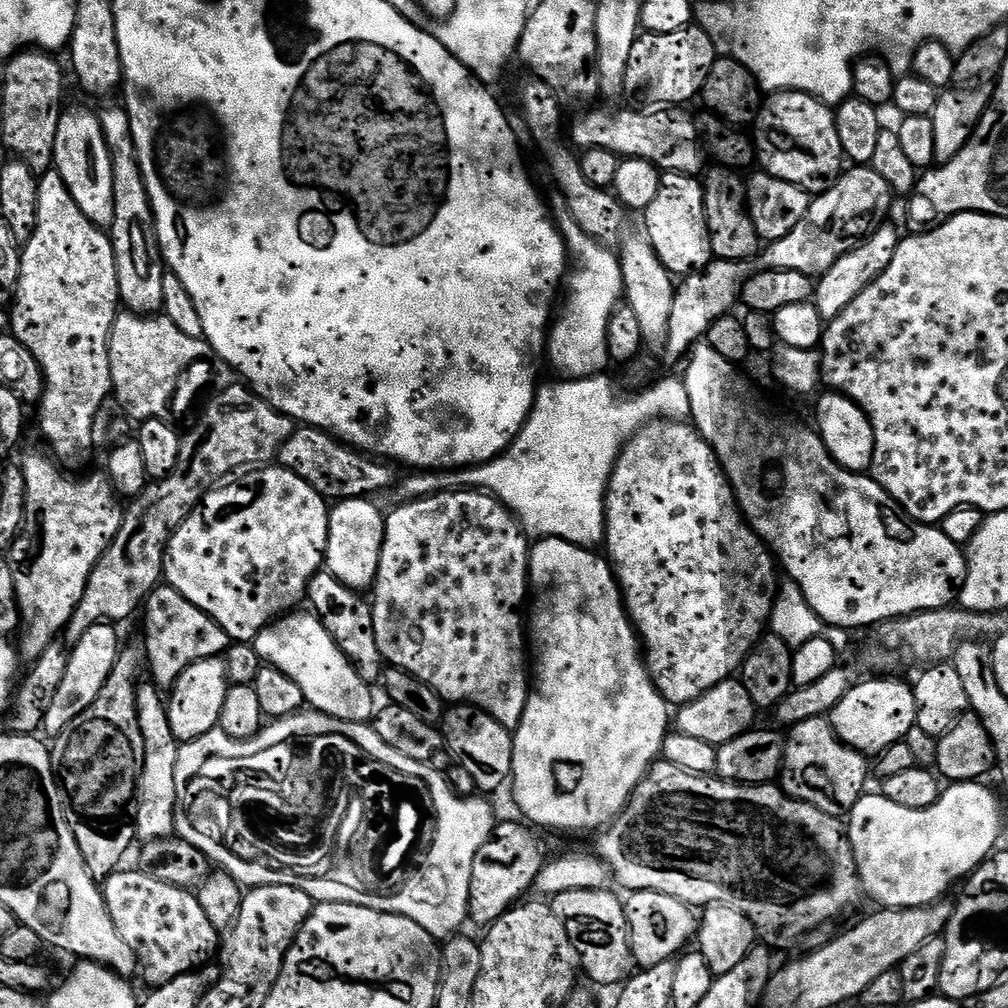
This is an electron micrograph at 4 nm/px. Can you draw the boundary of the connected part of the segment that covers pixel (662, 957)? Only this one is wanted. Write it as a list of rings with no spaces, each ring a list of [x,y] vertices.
[[[633,892],[627,897],[626,911],[628,914],[628,937],[632,943],[632,958],[640,968],[658,966],[658,962],[666,962],[679,957],[693,943],[698,932],[698,916],[689,905],[683,904],[678,898],[670,898],[670,894],[661,892]]]

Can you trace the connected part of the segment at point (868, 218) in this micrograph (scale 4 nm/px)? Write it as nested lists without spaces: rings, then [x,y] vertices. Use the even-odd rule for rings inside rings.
[[[852,166],[826,191],[819,193],[809,203],[806,218],[786,234],[786,238],[771,241],[763,249],[764,268],[798,270],[802,274],[819,278],[823,276],[842,254],[857,248],[859,244],[889,219],[894,193],[891,186],[870,166]]]

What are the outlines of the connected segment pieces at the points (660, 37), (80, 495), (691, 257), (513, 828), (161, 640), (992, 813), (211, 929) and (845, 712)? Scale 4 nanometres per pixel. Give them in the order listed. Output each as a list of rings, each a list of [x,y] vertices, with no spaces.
[[[689,26],[682,30],[674,30],[670,34],[657,32],[644,32],[634,42],[634,50],[630,53],[630,66],[626,66],[625,93],[633,96],[640,106],[684,106],[687,100],[692,100],[701,95],[704,83],[718,59],[718,53],[710,34],[699,26]]]
[[[32,452],[25,460],[19,461],[22,474],[26,478],[26,514],[20,537],[6,552],[20,613],[18,656],[23,663],[25,660],[25,665],[28,666],[33,665],[38,658],[42,658],[50,642],[61,639],[78,602],[82,602],[82,590],[86,590],[86,582],[98,558],[102,558],[110,542],[114,542],[126,511],[121,497],[116,494],[116,487],[103,471],[96,472],[93,476],[73,474],[61,467],[51,455],[41,452]]]
[[[677,172],[661,175],[658,195],[642,214],[643,231],[654,246],[662,266],[673,277],[683,278],[702,270],[714,258],[708,233],[708,219],[704,205],[704,186],[695,176],[683,176]]]
[[[497,823],[492,830],[492,837],[485,842],[482,850],[474,858],[474,866],[470,870],[470,898],[468,899],[468,915],[471,923],[491,926],[498,918],[502,918],[509,910],[525,899],[527,892],[533,891],[538,874],[546,863],[546,855],[540,849],[533,829],[527,823]]]
[[[158,586],[144,601],[142,616],[143,612],[144,641],[142,641],[142,647],[146,653],[146,668],[147,671],[152,671],[151,679],[161,690],[171,689],[182,674],[182,670],[186,670],[194,662],[205,660],[211,656],[223,657],[228,650],[230,641],[226,630],[222,630],[222,626],[218,626],[218,622],[214,622],[214,618],[210,618],[202,610],[198,610],[198,606],[194,606],[194,602],[182,598],[182,594],[178,594],[178,590],[167,586]]]
[[[973,782],[971,784],[949,783],[941,791],[938,802],[934,802],[934,806],[930,806],[926,810],[906,810],[906,806],[898,806],[898,802],[890,802],[882,794],[876,794],[876,796],[865,794],[861,796],[860,801],[852,807],[851,812],[847,813],[846,831],[850,846],[854,850],[856,869],[860,871],[860,883],[867,895],[869,892],[877,900],[877,905],[885,908],[917,908],[918,906],[935,904],[937,900],[949,895],[947,892],[951,890],[952,884],[958,883],[957,885],[959,885],[961,881],[971,876],[992,855],[997,847],[996,839],[1000,836],[1000,800],[986,785],[987,783],[984,782]]]
[[[117,870],[103,881],[102,891],[104,901],[108,907],[110,918],[118,930],[118,934],[134,950],[139,975],[144,975],[144,980],[152,988],[160,988],[166,982],[178,978],[187,972],[195,972],[208,959],[217,955],[218,949],[222,944],[221,933],[206,918],[202,906],[198,902],[196,892],[187,888],[170,886],[170,882],[158,882],[148,872],[135,870],[136,872],[124,872]]]
[[[868,680],[857,682],[855,686],[834,706],[830,713],[832,729],[836,732],[836,737],[843,744],[850,746],[855,752],[863,752],[865,757],[875,758],[890,746],[901,743],[911,728],[916,726],[916,707],[914,706],[914,694],[912,684],[903,684],[900,680]]]

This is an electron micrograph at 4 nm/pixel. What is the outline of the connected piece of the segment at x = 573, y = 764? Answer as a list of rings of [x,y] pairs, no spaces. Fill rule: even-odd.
[[[550,536],[537,539],[531,545],[528,557],[528,582],[531,604],[533,603],[532,620],[530,616],[530,656],[535,664],[534,675],[530,680],[526,710],[512,738],[510,789],[512,788],[512,796],[516,799],[521,814],[525,816],[521,816],[525,821],[533,825],[541,824],[544,828],[557,828],[560,832],[593,832],[596,834],[607,828],[613,820],[617,820],[621,810],[627,806],[638,782],[661,755],[664,738],[670,731],[670,706],[662,698],[659,690],[652,685],[652,675],[648,673],[648,666],[642,655],[642,645],[636,635],[636,629],[632,627],[632,621],[628,619],[628,610],[624,607],[624,597],[620,595],[620,584],[616,580],[615,572],[612,571],[612,565],[601,553],[601,557],[598,553],[599,551],[579,548],[577,544]]]

